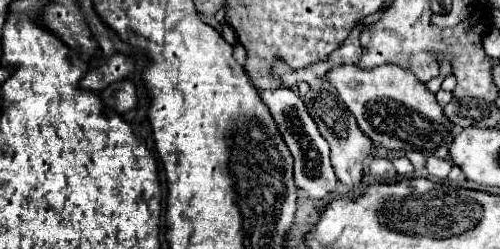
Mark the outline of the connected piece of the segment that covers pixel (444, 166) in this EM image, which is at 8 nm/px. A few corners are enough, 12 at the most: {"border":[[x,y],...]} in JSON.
{"border":[[426,158],[426,172],[436,180],[446,180],[452,162]]}

